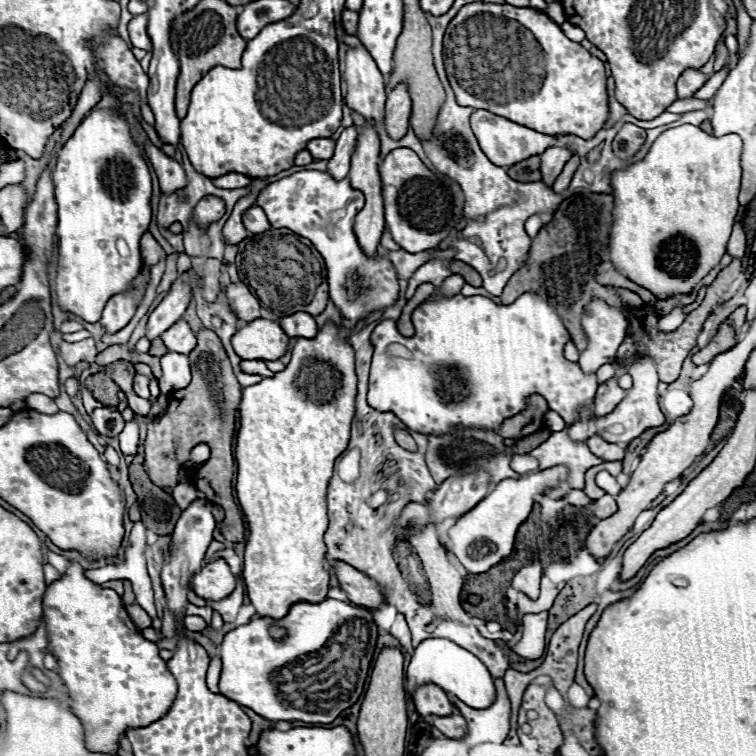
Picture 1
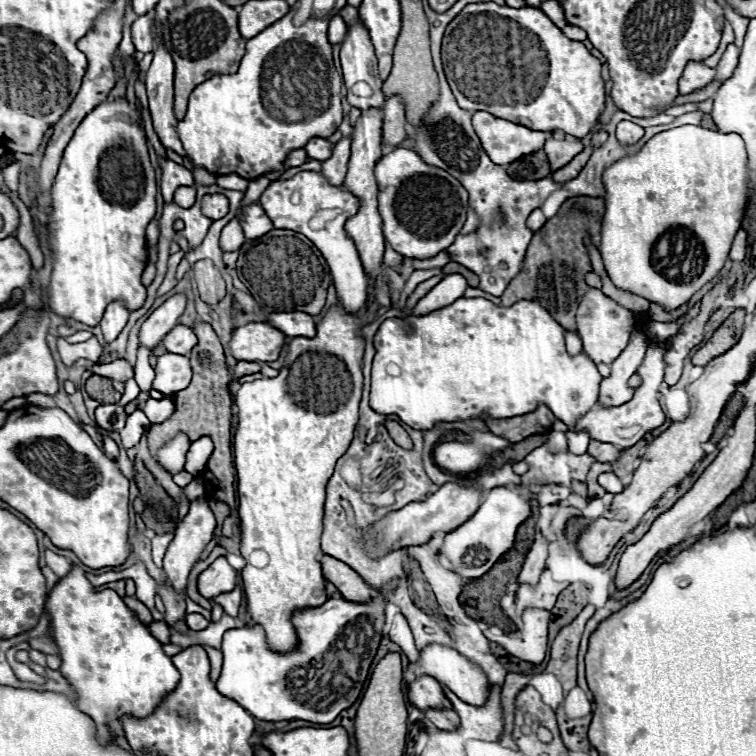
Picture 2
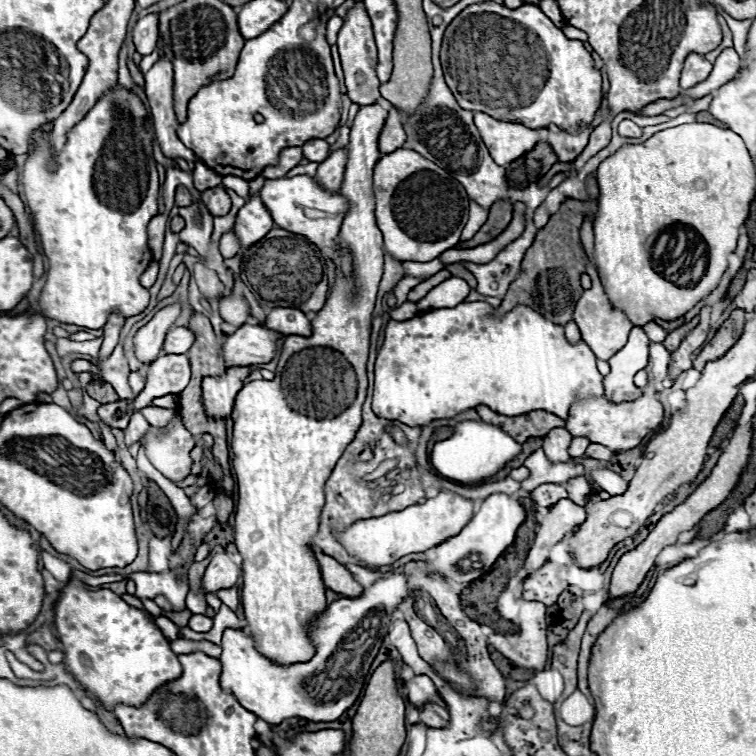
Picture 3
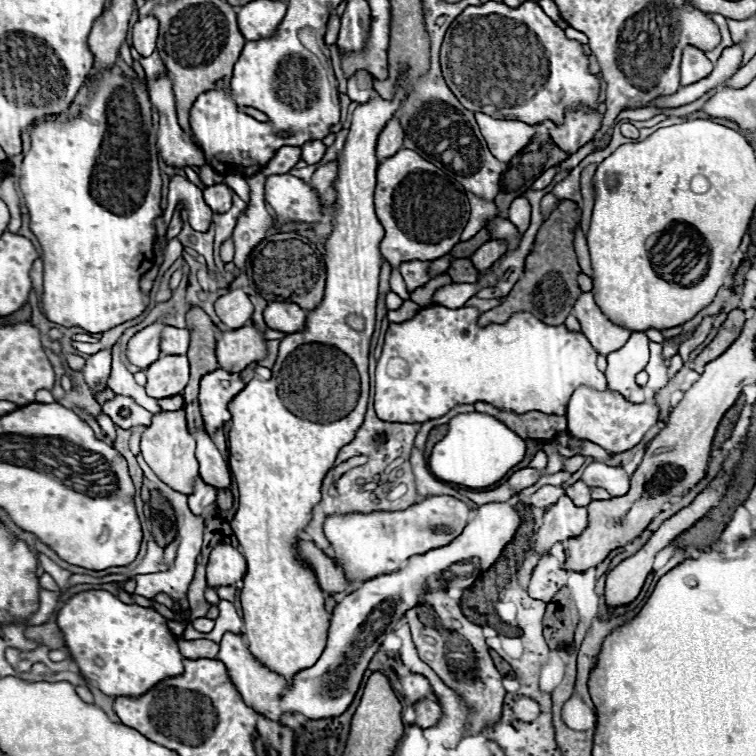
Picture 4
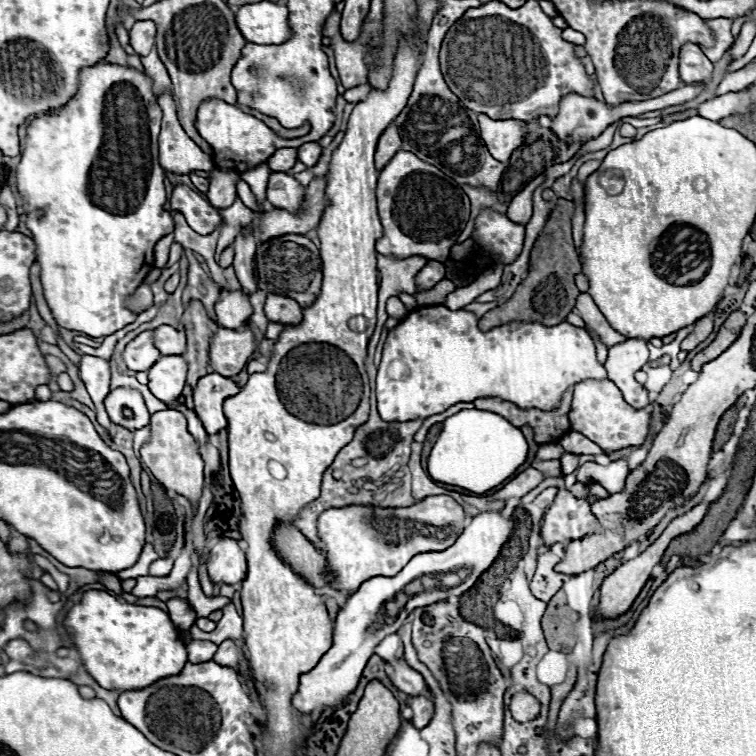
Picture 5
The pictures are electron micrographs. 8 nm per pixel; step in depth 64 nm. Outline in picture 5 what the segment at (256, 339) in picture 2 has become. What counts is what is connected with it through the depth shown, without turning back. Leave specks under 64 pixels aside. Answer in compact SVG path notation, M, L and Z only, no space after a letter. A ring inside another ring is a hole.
M218 328L218 332L212 336L210 342L210 368L216 374L222 376L236 376L240 370L244 370L246 362L250 362L250 356L256 352L254 334L244 330L228 330Z

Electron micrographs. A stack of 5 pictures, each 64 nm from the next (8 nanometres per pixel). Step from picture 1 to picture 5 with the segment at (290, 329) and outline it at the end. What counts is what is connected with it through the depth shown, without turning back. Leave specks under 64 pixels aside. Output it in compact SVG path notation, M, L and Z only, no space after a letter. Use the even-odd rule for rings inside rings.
M270 292L266 298L266 306L264 312L268 316L268 320L272 322L282 322L282 324L298 324L302 320L302 308L298 306L296 300L282 296L282 294L274 294Z

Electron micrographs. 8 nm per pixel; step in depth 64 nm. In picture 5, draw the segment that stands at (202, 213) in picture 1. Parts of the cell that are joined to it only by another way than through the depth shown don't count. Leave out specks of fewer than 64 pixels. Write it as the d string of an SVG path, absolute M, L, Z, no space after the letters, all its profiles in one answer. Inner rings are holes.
M214 168L210 178L210 190L206 194L214 208L228 208L236 200L236 184L240 174L230 168Z

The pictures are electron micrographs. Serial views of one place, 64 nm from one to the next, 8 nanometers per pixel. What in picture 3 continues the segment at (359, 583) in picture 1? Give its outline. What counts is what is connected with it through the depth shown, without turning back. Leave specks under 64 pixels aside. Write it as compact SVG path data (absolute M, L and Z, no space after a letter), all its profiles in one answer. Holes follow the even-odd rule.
M316 550L314 556L320 564L320 572L322 572L322 580L324 580L326 588L330 588L338 594L344 594L344 596L360 596L362 586L352 578L352 574L346 570L346 566L342 566L340 562L336 562L334 558L326 556L320 550Z

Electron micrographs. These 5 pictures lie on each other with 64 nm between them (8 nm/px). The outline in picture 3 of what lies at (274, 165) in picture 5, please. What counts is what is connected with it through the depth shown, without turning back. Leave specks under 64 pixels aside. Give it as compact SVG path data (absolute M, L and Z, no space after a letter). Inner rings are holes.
M292 146L292 148L284 148L280 152L280 160L276 166L266 166L262 170L264 178L276 178L276 176L284 176L288 170L292 170L294 166L298 166L302 160L302 148L300 146Z

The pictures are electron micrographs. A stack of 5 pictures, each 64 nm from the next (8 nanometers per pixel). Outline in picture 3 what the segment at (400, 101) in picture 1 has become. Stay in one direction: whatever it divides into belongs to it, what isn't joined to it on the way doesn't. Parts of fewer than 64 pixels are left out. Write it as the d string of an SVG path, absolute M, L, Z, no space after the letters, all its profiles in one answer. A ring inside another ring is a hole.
M392 108L388 118L386 118L386 124L380 132L380 140L378 140L380 154L384 156L384 154L390 154L390 152L402 148L404 140L406 140L406 132L402 128L402 122L400 122L400 116L398 116L396 108Z

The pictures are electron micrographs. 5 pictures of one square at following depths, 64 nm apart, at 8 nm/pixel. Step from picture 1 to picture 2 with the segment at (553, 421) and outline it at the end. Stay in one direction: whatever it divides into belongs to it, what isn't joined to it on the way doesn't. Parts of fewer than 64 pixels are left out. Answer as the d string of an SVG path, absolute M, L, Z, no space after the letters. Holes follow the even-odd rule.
M658 344L648 346L646 358L642 362L642 386L636 388L634 398L630 402L626 402L622 406L616 406L616 408L606 408L600 402L596 402L586 414L582 414L578 418L574 428L569 428L561 420L556 420L552 430L563 432L568 430L580 432L580 430L584 430L584 432L590 434L592 440L606 442L606 444L612 444L612 446L622 448L622 450L634 446L636 442L640 442L644 438L644 434L648 434L650 430L664 424L664 412L660 408L660 402L658 402L658 388L664 382L664 354L666 354L666 350L662 346L658 346Z

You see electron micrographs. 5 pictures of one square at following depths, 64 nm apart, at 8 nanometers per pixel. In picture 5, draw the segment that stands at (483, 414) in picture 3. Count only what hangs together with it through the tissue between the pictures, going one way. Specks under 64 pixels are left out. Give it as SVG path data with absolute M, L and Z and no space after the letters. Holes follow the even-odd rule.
M572 388L566 390L566 394L560 400L560 406L554 410L538 410L538 408L528 408L522 410L516 404L502 400L502 398L478 398L474 400L476 408L484 408L490 412L500 412L506 420L516 424L518 428L524 424L530 424L534 428L534 440L538 444L548 444L552 440L560 440L568 430L570 430L570 404L572 404Z

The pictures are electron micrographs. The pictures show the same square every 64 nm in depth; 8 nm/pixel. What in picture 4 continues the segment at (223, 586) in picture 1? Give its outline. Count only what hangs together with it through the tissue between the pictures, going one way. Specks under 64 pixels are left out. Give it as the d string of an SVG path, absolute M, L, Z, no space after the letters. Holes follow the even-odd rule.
M218 544L210 552L210 560L206 566L208 586L216 588L220 584L234 584L242 580L246 574L246 560L242 552L238 552L230 544Z

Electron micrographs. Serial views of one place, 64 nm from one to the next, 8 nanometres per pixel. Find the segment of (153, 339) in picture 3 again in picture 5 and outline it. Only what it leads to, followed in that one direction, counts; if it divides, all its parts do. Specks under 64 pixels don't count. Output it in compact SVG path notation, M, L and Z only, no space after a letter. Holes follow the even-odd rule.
M146 330L146 332L138 334L138 338L134 338L124 348L122 358L124 358L124 364L130 370L146 372L148 368L152 368L152 364L160 358L160 352L156 352L154 342L152 342L152 330Z

